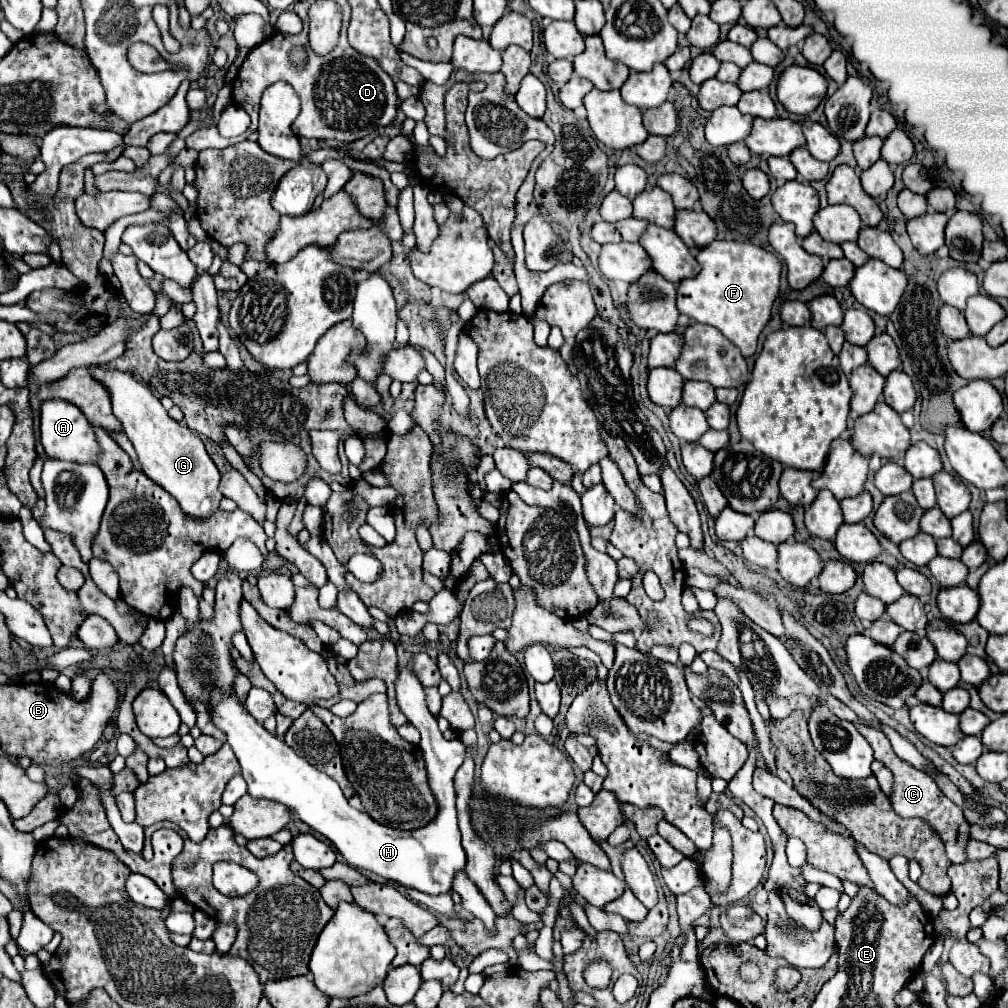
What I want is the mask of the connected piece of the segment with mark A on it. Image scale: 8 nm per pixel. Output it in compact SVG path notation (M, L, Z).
M53 398L45 400L41 404L41 444L51 458L59 460L73 460L73 462L95 462L97 456L97 440L93 434L93 426L87 422L87 418L73 406L71 402Z

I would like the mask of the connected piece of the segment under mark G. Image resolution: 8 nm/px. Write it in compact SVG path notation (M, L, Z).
M89 366L89 370L109 390L113 414L119 418L123 432L133 442L143 472L153 482L163 486L181 504L185 514L201 520L213 516L219 510L219 502L223 500L223 494L217 488L221 474L209 458L199 434L191 432L185 424L171 420L151 388L137 382L131 374L111 372L99 366Z

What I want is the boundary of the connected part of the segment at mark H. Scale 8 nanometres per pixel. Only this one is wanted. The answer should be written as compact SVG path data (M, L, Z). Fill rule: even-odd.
M409 666L399 670L399 678L397 678L397 704L401 708L401 712L407 716L407 720L421 732L421 750L423 750L423 760L425 760L425 770L427 770L427 778L429 778L429 786L431 792L437 800L437 814L435 818L417 828L417 830L395 830L395 828L387 828L377 824L373 818L369 818L369 814L359 812L355 808L351 808L347 804L347 798L343 796L341 788L337 786L337 782L333 778L329 778L327 774L319 772L317 768L313 768L305 758L297 756L283 740L279 740L275 734L267 732L245 708L245 704L239 700L239 696L235 692L225 692L223 688L213 688L207 700L209 706L209 716L215 728L219 728L225 738L227 744L233 748L239 764L241 764L241 774L249 786L249 794L253 798L265 798L265 800L273 800L279 802L283 806L287 806L299 820L303 820L307 826L311 826L315 832L323 834L337 850L339 854L345 858L345 862L357 870L367 870L377 874L379 878L393 882L397 886L405 886L405 888L413 888L431 896L437 894L447 894L453 886L453 878L459 870L465 868L465 852L461 846L461 834L457 828L457 814L455 814L455 786L453 786L453 778L457 768L463 764L465 758L465 744L461 740L445 740L441 736L441 730L437 728L437 720L435 716L429 714L427 706L425 706L425 694L423 694L423 686L421 682L417 682L415 674L409 670Z

